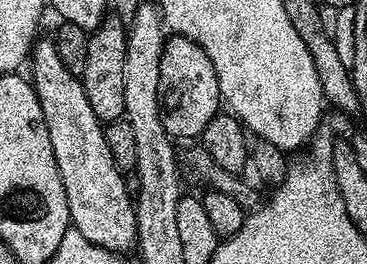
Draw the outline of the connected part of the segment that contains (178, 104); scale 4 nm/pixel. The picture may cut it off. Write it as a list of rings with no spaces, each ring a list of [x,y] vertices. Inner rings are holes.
[[[172,35],[164,43],[161,54],[161,78],[159,95],[163,125],[167,133],[176,141],[191,140],[202,137],[205,126],[215,117],[221,108],[221,97],[217,86],[217,70],[209,62],[209,54],[184,36]]]

